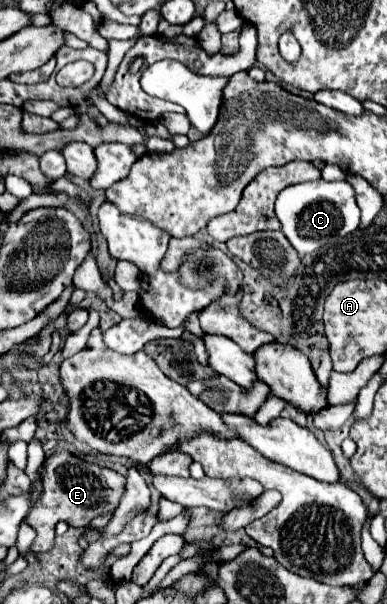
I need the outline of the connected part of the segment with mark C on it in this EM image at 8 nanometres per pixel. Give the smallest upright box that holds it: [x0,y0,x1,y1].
[276,182,360,256]

